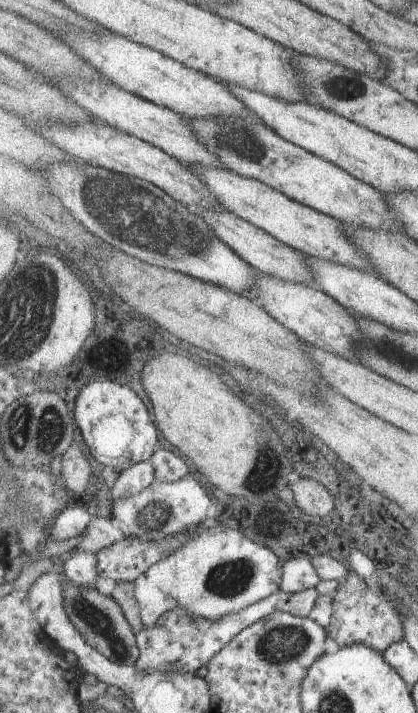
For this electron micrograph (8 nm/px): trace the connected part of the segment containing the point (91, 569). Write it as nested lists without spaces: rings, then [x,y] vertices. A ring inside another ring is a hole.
[[[74,549],[65,562],[65,576],[77,585],[94,586],[100,578],[98,574],[98,561],[95,553],[77,551]]]

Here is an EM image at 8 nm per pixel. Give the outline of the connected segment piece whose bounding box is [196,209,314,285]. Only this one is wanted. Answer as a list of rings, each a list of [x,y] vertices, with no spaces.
[[[198,209],[197,214],[201,216],[207,224],[215,230],[215,235],[219,236],[228,248],[246,261],[249,265],[256,268],[261,273],[276,275],[282,280],[293,283],[305,283],[314,285],[314,270],[310,268],[305,254],[276,240],[270,233],[255,226],[254,223],[236,216],[234,213],[215,212],[211,209]]]

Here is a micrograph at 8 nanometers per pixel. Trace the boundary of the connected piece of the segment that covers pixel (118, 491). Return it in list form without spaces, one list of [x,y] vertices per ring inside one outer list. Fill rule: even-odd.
[[[151,461],[137,463],[134,468],[120,474],[111,497],[113,505],[117,501],[139,495],[156,482],[155,468]]]

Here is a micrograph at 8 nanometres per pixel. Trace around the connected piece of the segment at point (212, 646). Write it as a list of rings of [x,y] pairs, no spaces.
[[[309,588],[299,593],[287,593],[280,589],[276,594],[262,602],[215,621],[198,619],[185,608],[175,608],[164,613],[157,622],[157,626],[146,627],[136,634],[136,642],[140,649],[140,656],[136,665],[141,670],[152,672],[193,673],[201,668],[204,660],[211,660],[215,655],[221,653],[221,650],[245,628],[278,611],[290,613],[297,617],[309,617],[319,598],[320,594],[315,588]]]

